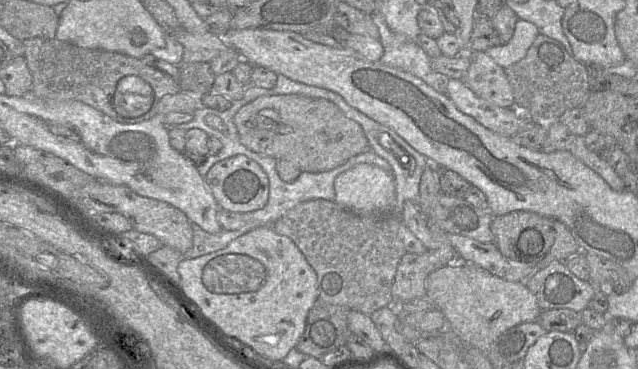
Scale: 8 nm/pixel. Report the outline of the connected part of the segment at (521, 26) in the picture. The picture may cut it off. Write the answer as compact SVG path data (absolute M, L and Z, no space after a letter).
M518 19L510 41L501 46L490 47L485 53L499 66L507 68L525 57L539 34L537 27L533 23Z

